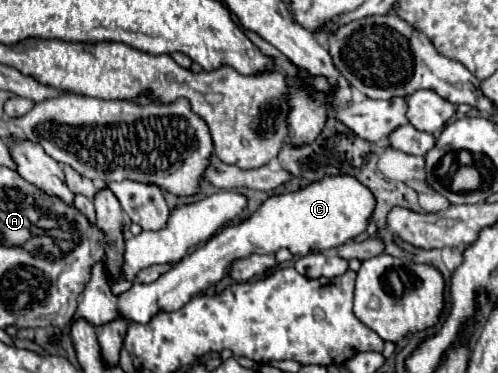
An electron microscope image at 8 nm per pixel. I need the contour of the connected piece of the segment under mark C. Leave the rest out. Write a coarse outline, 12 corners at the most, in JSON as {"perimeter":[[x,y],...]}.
{"perimeter":[[355,176],[269,196],[151,284],[113,296],[91,268],[75,318],[147,324],[217,284],[233,260],[339,248],[375,196]]}

